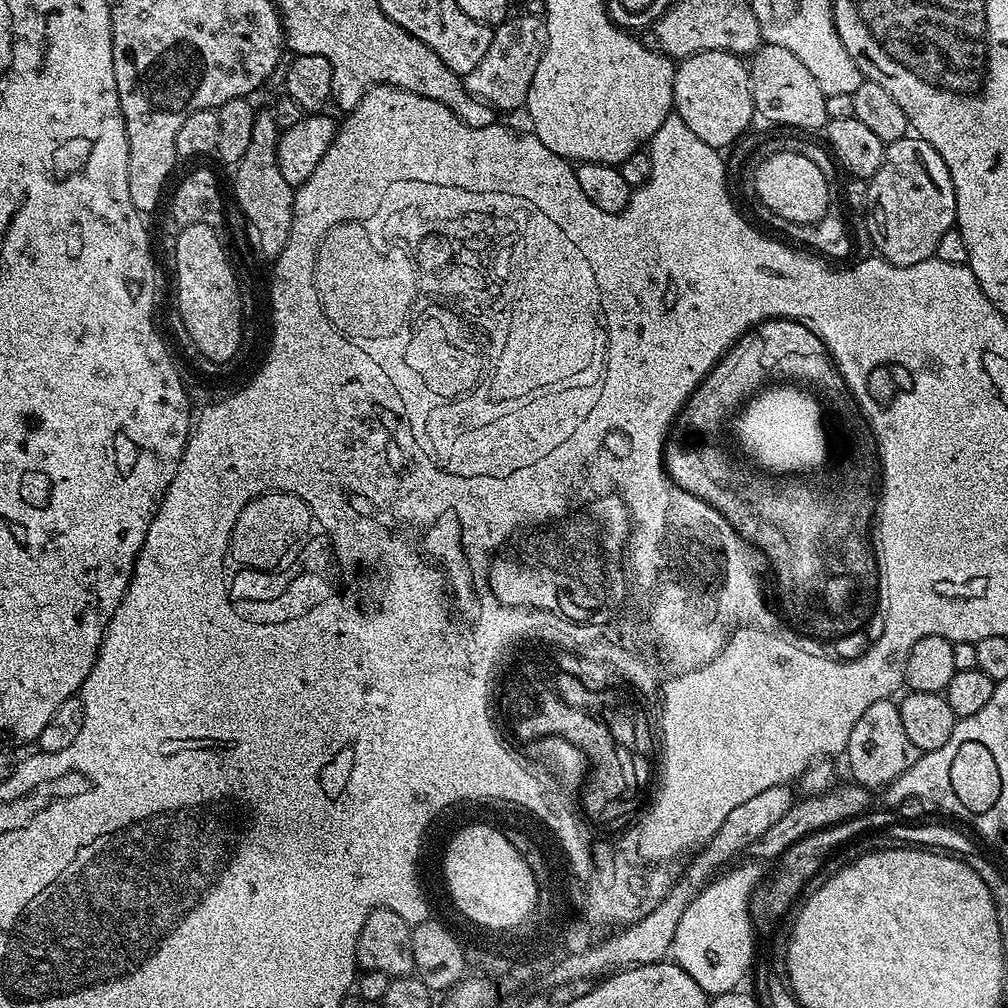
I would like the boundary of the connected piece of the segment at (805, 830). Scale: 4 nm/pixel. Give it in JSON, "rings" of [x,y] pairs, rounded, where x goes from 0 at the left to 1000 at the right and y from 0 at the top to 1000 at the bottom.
{"rings":[[[848,776],[840,777],[830,777],[812,790],[801,790],[788,796],[784,800],[784,804],[780,808],[776,808],[776,812],[770,818],[764,819],[764,823],[759,823],[756,831],[752,831],[752,835],[748,835],[742,840],[741,848],[750,855],[766,852],[769,854],[776,850],[782,841],[788,839],[794,832],[800,831],[801,828],[814,824],[816,821],[827,820],[828,817],[837,816],[841,813],[846,813],[862,805],[862,783],[856,782],[855,779]]]}

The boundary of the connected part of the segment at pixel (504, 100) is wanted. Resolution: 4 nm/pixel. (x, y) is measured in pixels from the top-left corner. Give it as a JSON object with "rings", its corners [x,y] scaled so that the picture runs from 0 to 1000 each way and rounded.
{"rings":[[[521,12],[515,15],[507,15],[499,23],[491,25],[486,47],[482,49],[478,62],[474,62],[474,65],[470,65],[470,69],[459,76],[461,89],[497,112],[504,111],[507,107],[521,106],[530,69],[534,69],[534,62],[538,62],[544,45],[539,17]]]}

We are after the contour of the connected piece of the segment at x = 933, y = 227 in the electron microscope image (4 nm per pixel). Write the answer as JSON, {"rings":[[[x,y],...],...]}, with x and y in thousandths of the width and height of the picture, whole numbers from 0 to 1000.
{"rings":[[[908,133],[896,135],[880,144],[877,149],[875,165],[861,182],[861,194],[858,196],[858,208],[855,211],[857,226],[865,237],[868,253],[875,258],[882,258],[891,264],[907,264],[907,260],[924,258],[929,253],[931,239],[948,221],[948,193],[946,181],[942,177],[942,169],[938,169],[938,161],[919,140]]]}

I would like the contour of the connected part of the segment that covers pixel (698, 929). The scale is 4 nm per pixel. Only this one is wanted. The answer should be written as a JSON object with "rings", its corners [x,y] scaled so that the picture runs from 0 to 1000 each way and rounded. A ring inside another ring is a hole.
{"rings":[[[741,856],[731,861],[723,860],[719,869],[711,868],[705,876],[694,882],[685,899],[681,899],[681,907],[677,907],[673,926],[674,936],[679,936],[680,940],[677,958],[703,989],[731,983],[746,956],[748,922],[742,895],[748,880],[756,873],[756,867],[753,856]]]}

